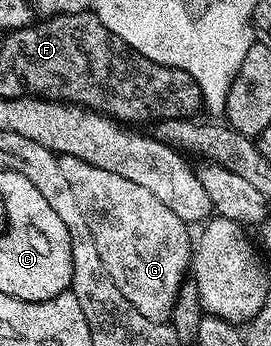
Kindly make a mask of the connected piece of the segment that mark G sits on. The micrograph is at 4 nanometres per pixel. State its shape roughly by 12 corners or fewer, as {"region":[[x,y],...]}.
{"region":[[80,157],[58,164],[104,269],[169,320],[192,231],[148,189]]}

